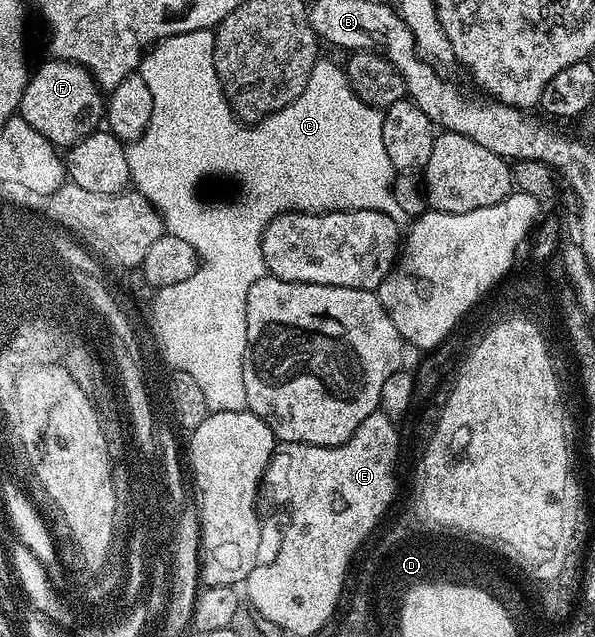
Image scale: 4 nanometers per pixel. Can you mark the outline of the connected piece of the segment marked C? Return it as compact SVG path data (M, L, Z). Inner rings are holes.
M210 30L190 31L180 35L170 35L162 39L147 52L142 63L137 68L137 74L149 85L149 93L153 93L153 113L145 133L127 147L127 160L131 170L131 183L134 190L150 201L163 217L163 226L169 223L267 223L274 215L283 211L380 211L396 221L404 218L401 205L397 205L397 197L393 197L391 182L395 180L396 172L389 161L389 153L385 153L385 137L383 136L383 111L371 107L353 93L347 80L346 70L335 63L330 63L326 57L316 62L313 73L307 82L307 88L288 107L272 115L266 115L254 125L244 125L235 118L227 96L217 77L215 68L215 37Z

